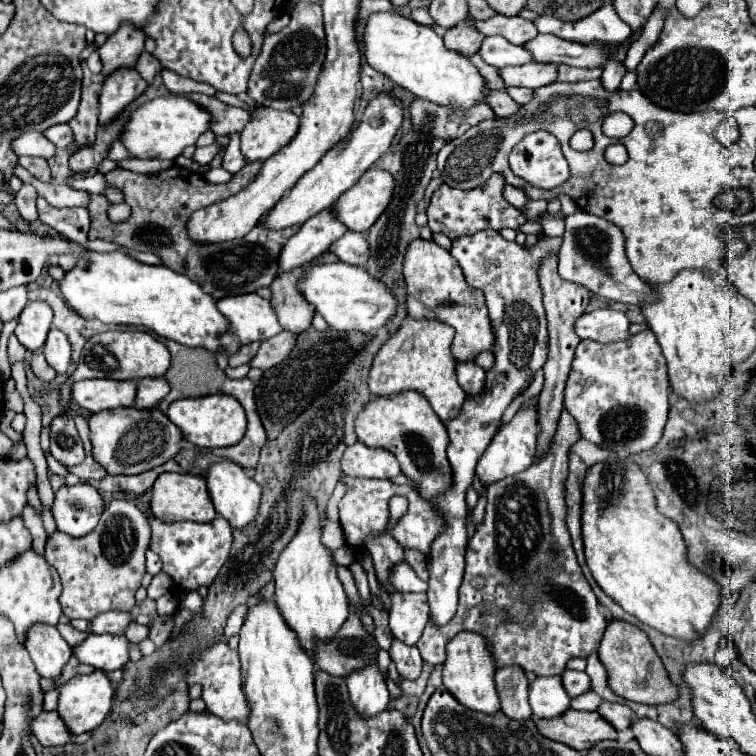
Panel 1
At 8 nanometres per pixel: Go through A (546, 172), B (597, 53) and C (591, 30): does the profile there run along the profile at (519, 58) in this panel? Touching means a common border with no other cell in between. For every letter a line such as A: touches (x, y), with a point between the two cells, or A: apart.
A: apart
B: touches (530, 52)
C: apart

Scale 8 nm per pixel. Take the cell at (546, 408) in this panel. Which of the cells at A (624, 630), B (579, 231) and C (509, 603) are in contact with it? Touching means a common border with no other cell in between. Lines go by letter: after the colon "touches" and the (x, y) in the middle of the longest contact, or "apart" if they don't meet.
A: apart
B: touches (571, 280)
C: touches (555, 429)

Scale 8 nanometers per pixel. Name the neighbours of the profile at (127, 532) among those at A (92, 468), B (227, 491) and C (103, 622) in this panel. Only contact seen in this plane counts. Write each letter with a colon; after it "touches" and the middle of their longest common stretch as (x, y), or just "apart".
A: apart
B: apart
C: touches (108, 610)

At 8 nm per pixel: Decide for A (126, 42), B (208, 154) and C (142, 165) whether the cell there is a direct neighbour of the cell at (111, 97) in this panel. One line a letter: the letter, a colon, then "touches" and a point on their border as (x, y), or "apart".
A: touches (120, 68)
B: apart
C: apart

